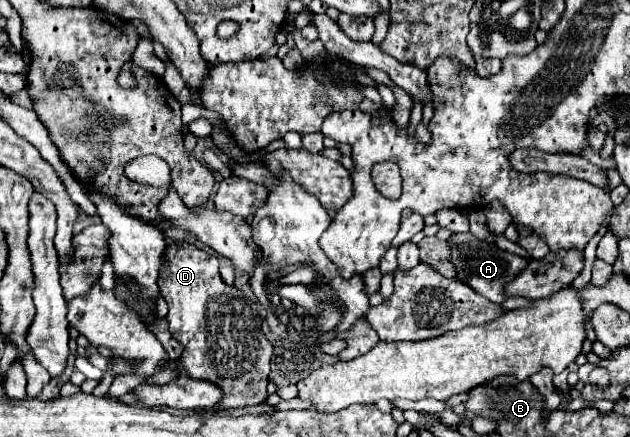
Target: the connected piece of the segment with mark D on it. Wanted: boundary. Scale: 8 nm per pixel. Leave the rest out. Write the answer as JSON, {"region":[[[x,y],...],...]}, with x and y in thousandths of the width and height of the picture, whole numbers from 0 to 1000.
{"region":[[[281,551],[281,556],[265,561],[265,570],[262,570],[262,597],[259,597],[256,620],[252,620],[252,666],[256,666],[256,675],[262,680],[265,698],[268,698],[268,716],[265,716],[265,730],[268,730],[268,757],[271,757],[271,767],[275,767],[275,771],[294,794],[290,817],[287,817],[287,835],[290,835],[290,844],[294,844],[306,867],[325,867],[325,872],[338,872],[338,876],[344,876],[344,881],[357,895],[357,908],[354,908],[354,918],[348,922],[354,936],[417,922],[417,918],[424,913],[424,863],[427,863],[427,835],[430,835],[433,794],[430,794],[430,785],[421,776],[421,762],[414,757],[414,739],[417,739],[417,735],[414,735],[414,716],[411,716],[408,698],[398,693],[392,680],[386,680],[386,670],[383,670],[379,661],[363,657],[363,652],[354,648],[354,638],[351,638],[351,629],[348,629],[348,597],[344,597],[344,588],[335,584],[335,579],[329,579],[329,574],[322,574],[322,570],[316,570],[316,565],[306,561],[306,556],[287,556],[287,551]]]}

